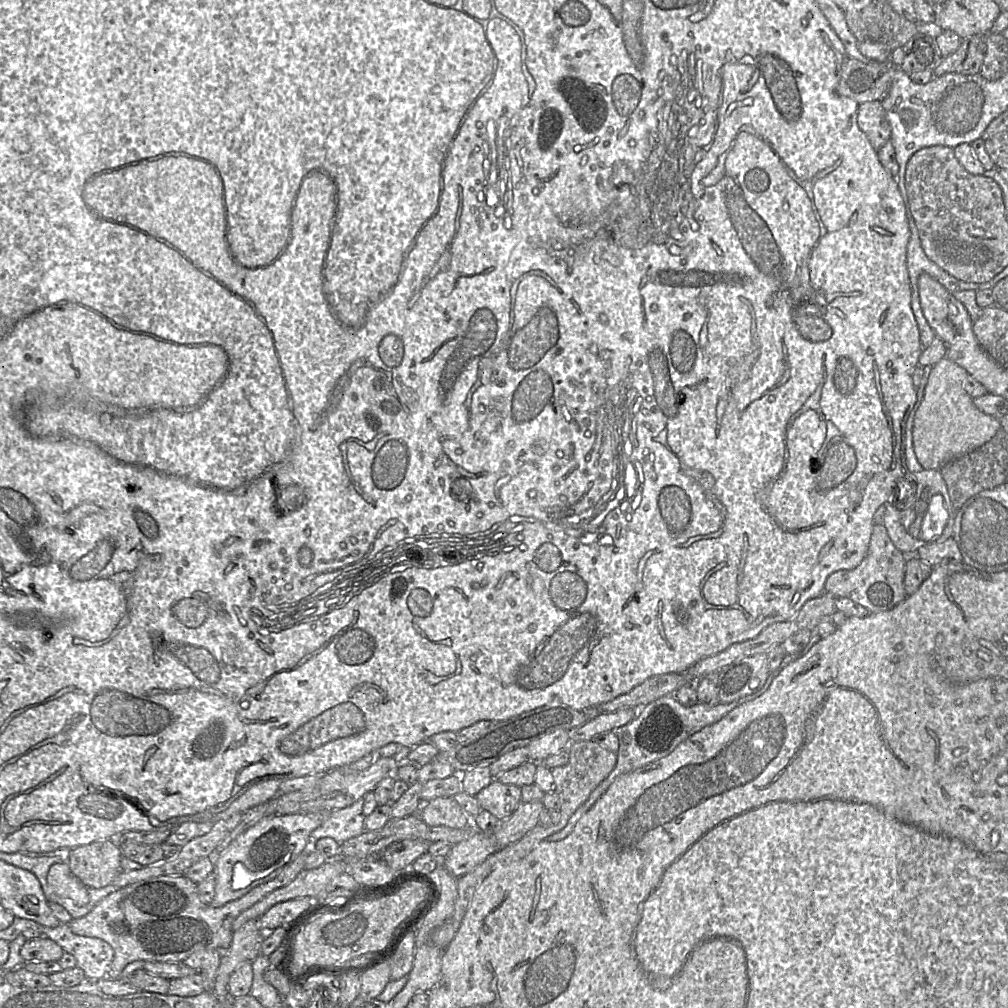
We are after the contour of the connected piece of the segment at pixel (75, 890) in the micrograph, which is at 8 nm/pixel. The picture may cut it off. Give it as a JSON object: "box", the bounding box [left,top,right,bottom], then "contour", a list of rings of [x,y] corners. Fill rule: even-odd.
{"box":[47,862,88,906],"contour":[[[65,862],[50,867],[47,883],[58,896],[71,899],[77,906],[88,903],[88,888],[71,872]]]}

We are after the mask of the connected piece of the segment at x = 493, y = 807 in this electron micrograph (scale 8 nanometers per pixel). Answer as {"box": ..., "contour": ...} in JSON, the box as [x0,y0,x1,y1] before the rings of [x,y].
{"box":[476,781,521,820],"contour":[[[493,781],[476,796],[480,807],[500,820],[509,817],[521,803],[521,788],[514,784]]]}

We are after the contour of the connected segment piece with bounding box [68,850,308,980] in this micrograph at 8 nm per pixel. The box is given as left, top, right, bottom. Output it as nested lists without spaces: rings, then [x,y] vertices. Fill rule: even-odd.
[[[308,850],[302,852],[275,879],[220,907],[202,903],[197,884],[183,874],[163,875],[117,889],[86,915],[71,919],[68,926],[76,935],[99,938],[112,947],[114,957],[104,977],[109,980],[118,980],[125,966],[133,961],[183,962],[197,951],[226,951],[233,939],[233,921],[274,890],[291,883],[304,870],[307,854]]]

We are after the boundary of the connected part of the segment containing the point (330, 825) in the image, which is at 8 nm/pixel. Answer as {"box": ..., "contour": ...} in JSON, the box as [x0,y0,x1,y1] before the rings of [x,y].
{"box":[310,797,366,846],"contour":[[[362,797],[345,808],[328,813],[324,822],[310,834],[310,846],[312,841],[324,837],[343,843],[362,834],[366,830],[363,803]]]}

